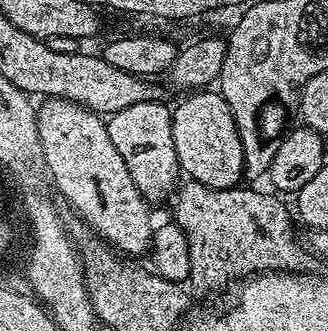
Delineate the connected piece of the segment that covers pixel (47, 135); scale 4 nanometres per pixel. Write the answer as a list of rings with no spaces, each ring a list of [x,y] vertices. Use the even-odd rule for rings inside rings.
[[[46,98],[37,105],[38,113],[38,146],[41,163],[46,163],[58,192],[75,208],[77,219],[100,240],[105,240],[115,252],[137,258],[150,247],[152,223],[148,202],[140,194],[136,182],[132,182],[132,174],[128,174],[128,166],[124,166],[124,158],[116,146],[112,146],[112,138],[108,138],[106,120],[99,113],[74,104],[71,100],[55,100]]]

